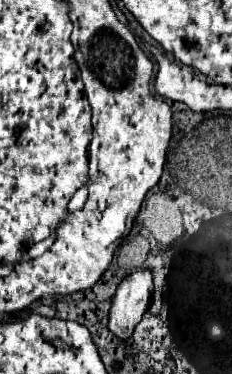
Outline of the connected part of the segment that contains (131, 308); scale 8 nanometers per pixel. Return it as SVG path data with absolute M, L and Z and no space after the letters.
M136 271L128 275L116 289L112 297L108 329L120 339L128 341L134 327L140 323L142 315L148 309L152 295L152 271Z

